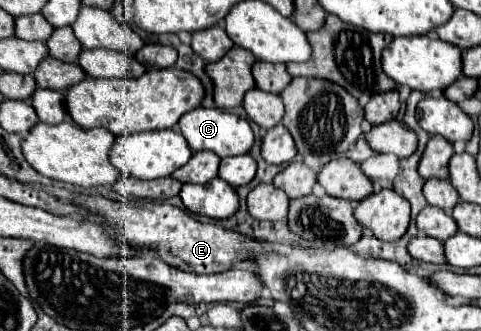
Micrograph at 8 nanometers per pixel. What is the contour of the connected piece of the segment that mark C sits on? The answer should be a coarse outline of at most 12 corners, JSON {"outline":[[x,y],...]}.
{"outline":[[201,108],[179,128],[193,152],[221,158],[249,154],[247,120]]}

